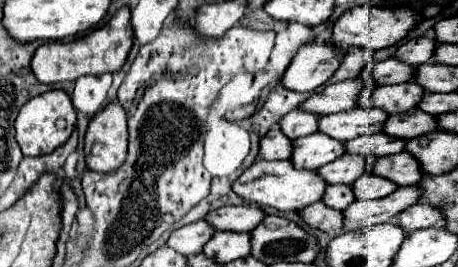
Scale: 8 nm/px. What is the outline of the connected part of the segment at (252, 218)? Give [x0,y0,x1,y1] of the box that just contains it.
[205,204,265,232]

